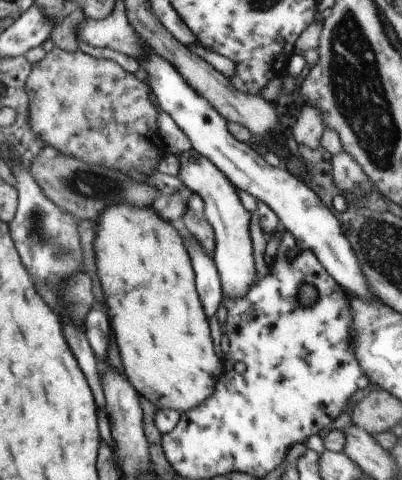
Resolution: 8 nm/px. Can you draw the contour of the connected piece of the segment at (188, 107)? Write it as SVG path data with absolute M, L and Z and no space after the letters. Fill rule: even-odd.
M141 37L137 39L147 51L147 55L139 59L137 64L146 73L144 80L147 81L147 87L151 87L151 95L155 97L161 111L165 112L183 132L191 143L191 150L209 159L231 185L267 205L275 213L279 223L295 239L295 247L287 253L287 259L291 261L297 251L311 251L323 269L326 269L326 273L342 287L346 297L361 297L367 301L381 303L381 299L375 293L371 293L371 287L367 285L367 279L361 273L358 258L355 257L354 249L347 241L346 235L342 233L338 219L323 205L306 182L295 178L281 166L271 167L247 144L234 139L226 129L227 120L201 94L195 93L183 81L182 75L171 67L166 58L157 55L157 51L153 51Z

